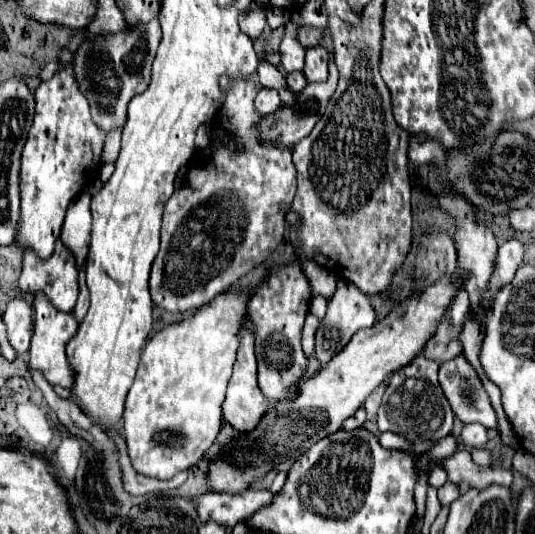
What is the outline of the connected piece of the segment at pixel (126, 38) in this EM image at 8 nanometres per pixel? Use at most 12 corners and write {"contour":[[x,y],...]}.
{"contour":[[159,20],[75,52],[95,124],[123,126],[145,92]]}

